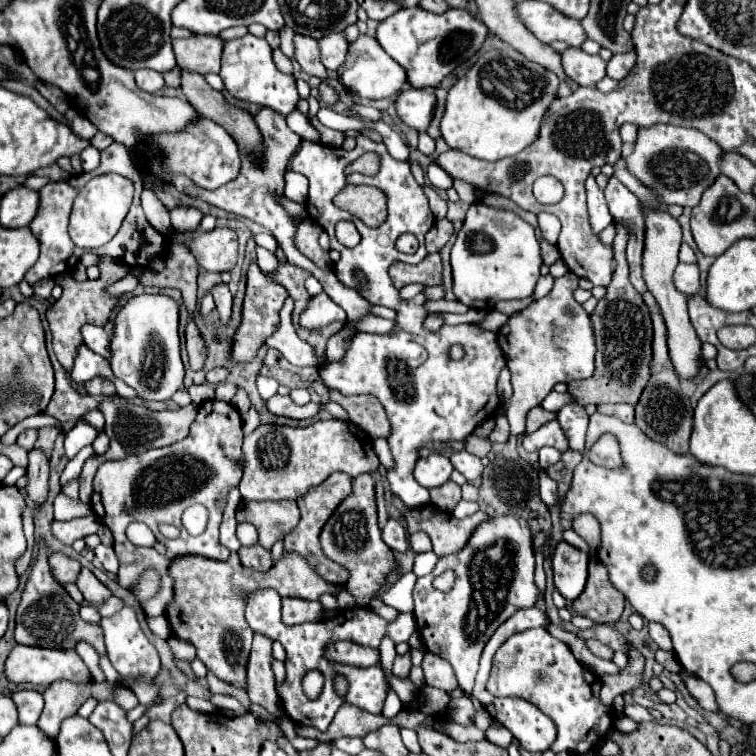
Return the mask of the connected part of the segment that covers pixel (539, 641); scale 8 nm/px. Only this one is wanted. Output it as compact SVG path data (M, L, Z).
M532 628L532 630L524 630L514 634L512 638L508 638L494 654L494 664L492 664L492 672L486 684L486 690L492 696L504 698L504 696L516 696L522 700L532 702L534 706L538 706L546 716L550 716L556 726L558 726L558 738L552 744L554 752L574 752L574 754L586 754L590 752L604 736L606 732L612 728L612 712L608 708L604 708L604 704L600 702L600 686L598 680L594 678L594 674L590 674L588 668L584 668L570 652L570 648L556 640L554 636L548 634L546 628Z

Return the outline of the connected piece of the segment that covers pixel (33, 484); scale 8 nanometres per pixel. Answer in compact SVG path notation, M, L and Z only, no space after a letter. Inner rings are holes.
M30 450L30 462L26 470L26 494L36 506L42 506L48 498L48 476L50 468L46 456L40 450Z

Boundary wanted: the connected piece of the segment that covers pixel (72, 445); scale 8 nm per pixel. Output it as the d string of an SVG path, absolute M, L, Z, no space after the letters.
M86 420L78 422L68 434L66 434L66 440L64 440L64 448L66 448L66 456L68 458L74 458L78 454L80 448L92 444L98 436L98 428L90 426Z

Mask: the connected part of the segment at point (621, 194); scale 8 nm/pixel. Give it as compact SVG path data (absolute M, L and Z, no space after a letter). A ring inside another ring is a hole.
M612 176L606 190L606 200L614 222L622 222L628 226L630 240L628 240L628 264L630 264L630 280L632 286L644 294L646 284L642 280L642 248L644 248L644 212L640 200L616 178Z

